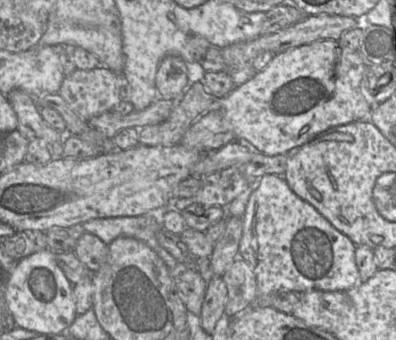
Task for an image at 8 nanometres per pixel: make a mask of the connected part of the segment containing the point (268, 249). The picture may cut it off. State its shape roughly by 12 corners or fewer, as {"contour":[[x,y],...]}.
{"contour":[[283,176],[257,180],[239,258],[258,301],[362,282],[356,245]]}

